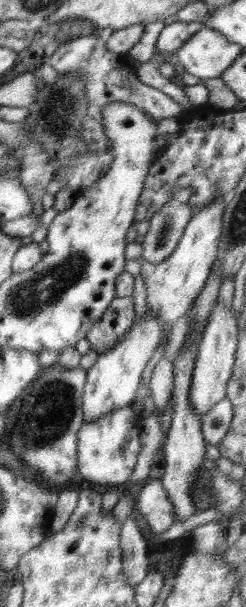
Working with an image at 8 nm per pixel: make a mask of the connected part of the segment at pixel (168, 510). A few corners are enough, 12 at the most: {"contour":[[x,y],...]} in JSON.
{"contour":[[160,481],[136,489],[134,508],[156,534],[175,522]]}

